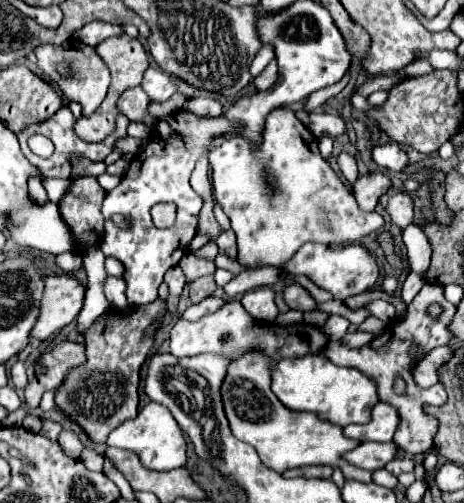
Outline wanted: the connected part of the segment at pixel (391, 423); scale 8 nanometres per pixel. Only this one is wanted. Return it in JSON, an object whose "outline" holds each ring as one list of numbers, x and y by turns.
{"outline":[[376,403,372,409,372,417,364,425,348,425,344,427,344,435,356,441,378,441,388,443,398,427,398,413,388,403]]}

